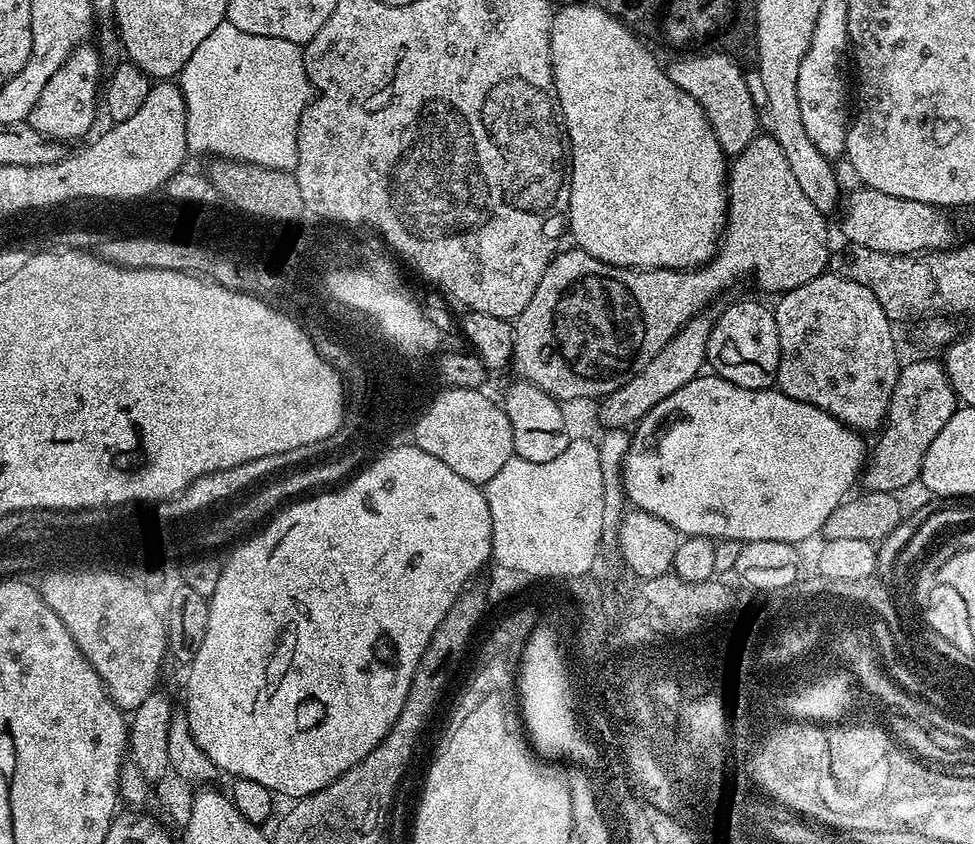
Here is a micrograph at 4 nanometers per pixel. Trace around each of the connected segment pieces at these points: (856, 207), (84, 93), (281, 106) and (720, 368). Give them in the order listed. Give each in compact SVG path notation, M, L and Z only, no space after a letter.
M862 187L856 192L847 193L843 208L845 241L866 246L870 250L899 256L915 256L947 250L953 247L955 241L952 239L955 238L956 232L948 221L949 213L934 204L894 198L894 194L882 194L882 190Z
M88 42L81 44L70 54L70 58L66 58L62 70L58 70L58 74L54 74L54 78L46 82L42 98L38 98L34 110L27 118L26 122L30 127L49 140L57 142L76 140L79 136L86 135L96 120L96 91L99 93L102 88L102 78L100 80L102 57L99 51L90 45Z
M225 22L214 26L190 62L181 70L178 83L186 104L186 142L189 153L205 152L208 158L242 160L263 168L295 169L296 131L305 106L314 95L308 80L301 45L284 38L246 34Z
M740 300L717 315L710 330L706 361L715 375L743 388L772 388L776 384L779 361L776 314L769 305L767 308L756 300Z

